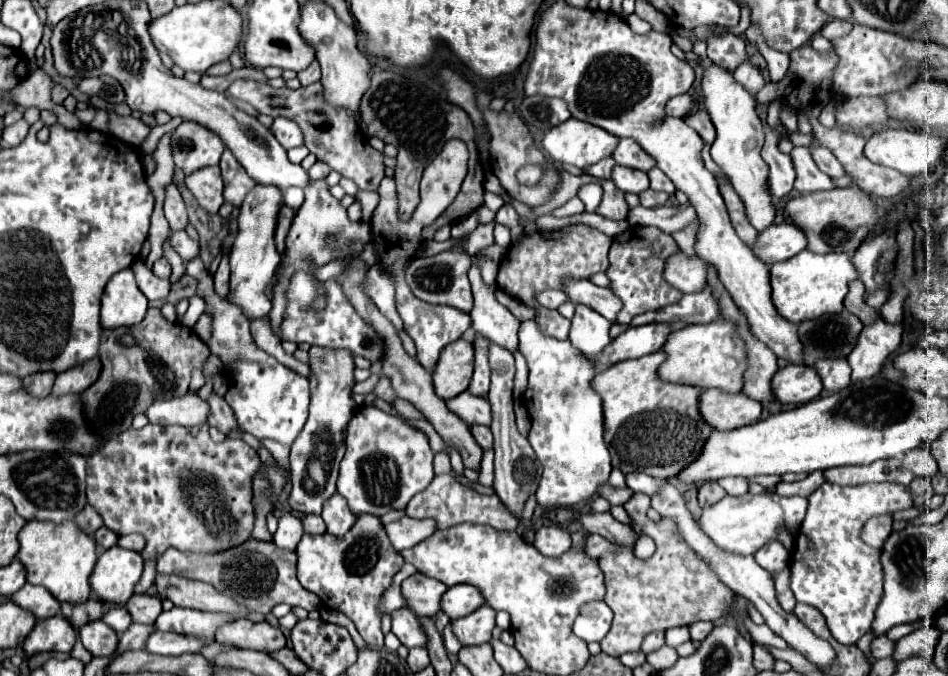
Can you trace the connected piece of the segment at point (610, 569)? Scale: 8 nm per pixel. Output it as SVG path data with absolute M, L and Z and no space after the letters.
M634 493L624 505L631 518L635 536L647 534L655 540L655 554L647 560L635 556L635 546L619 546L599 534L589 534L585 552L599 562L605 574L605 604L613 610L613 626L601 640L601 650L609 656L621 656L625 652L641 650L643 636L653 630L667 630L673 626L691 626L699 620L719 620L731 614L735 592L721 584L713 576L709 564L697 556L683 536L677 532L677 524L669 518L653 522L647 518L651 498L647 494Z

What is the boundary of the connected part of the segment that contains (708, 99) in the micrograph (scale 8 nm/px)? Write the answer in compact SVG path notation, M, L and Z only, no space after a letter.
M711 64L705 68L701 86L703 86L703 96L705 96L705 108L717 128L717 138L711 146L711 158L729 178L735 192L741 196L745 204L745 214L749 216L749 224L757 230L763 230L769 224L773 224L775 208L773 204L769 204L769 192L765 192L767 168L759 154L765 132L755 112L755 98L741 84L735 82L729 70L719 68L717 64Z

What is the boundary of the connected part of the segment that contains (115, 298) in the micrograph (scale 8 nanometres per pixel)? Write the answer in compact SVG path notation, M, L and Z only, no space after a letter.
M131 268L111 276L101 300L101 326L119 328L133 326L145 318L147 298L135 284Z

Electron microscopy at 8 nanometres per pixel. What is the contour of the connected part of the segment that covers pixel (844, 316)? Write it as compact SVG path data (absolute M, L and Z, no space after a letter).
M847 310L835 314L835 322L833 316L821 316L819 320L807 320L799 324L799 338L805 346L805 364L813 366L819 358L849 356L861 328L861 320Z

